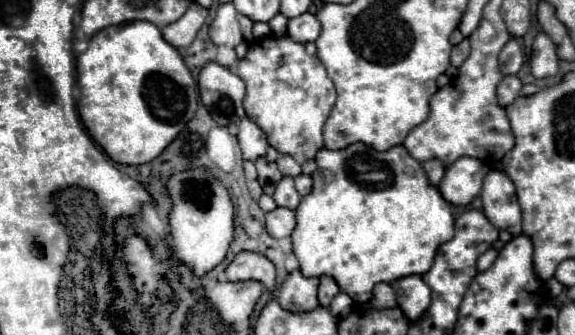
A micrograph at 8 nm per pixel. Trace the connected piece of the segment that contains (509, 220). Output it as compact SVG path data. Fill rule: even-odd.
M490 171L482 185L482 205L488 221L512 235L522 235L522 211L518 207L514 183L504 171Z

